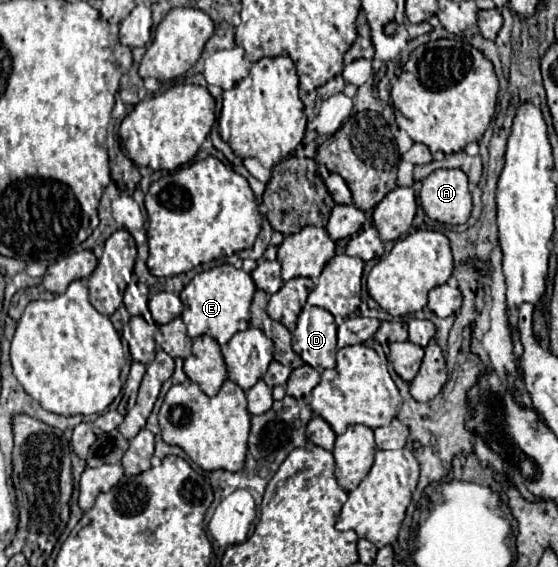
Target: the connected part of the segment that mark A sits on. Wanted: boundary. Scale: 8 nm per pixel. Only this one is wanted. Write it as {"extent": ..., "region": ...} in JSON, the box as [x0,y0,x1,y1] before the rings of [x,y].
{"extent":[423,170,471,224],"region":[[[435,170],[423,180],[423,210],[443,224],[465,224],[471,214],[471,192],[461,170]]]}

